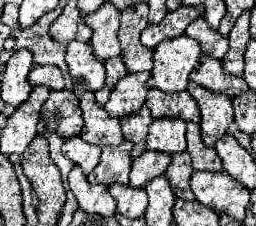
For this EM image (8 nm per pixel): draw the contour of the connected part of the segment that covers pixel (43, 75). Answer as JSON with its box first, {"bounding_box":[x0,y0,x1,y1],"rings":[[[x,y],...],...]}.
{"bounding_box":[29,66,63,90],"rings":[[[33,66],[29,72],[29,84],[31,86],[47,86],[51,90],[63,90],[63,74],[57,66]]]}

